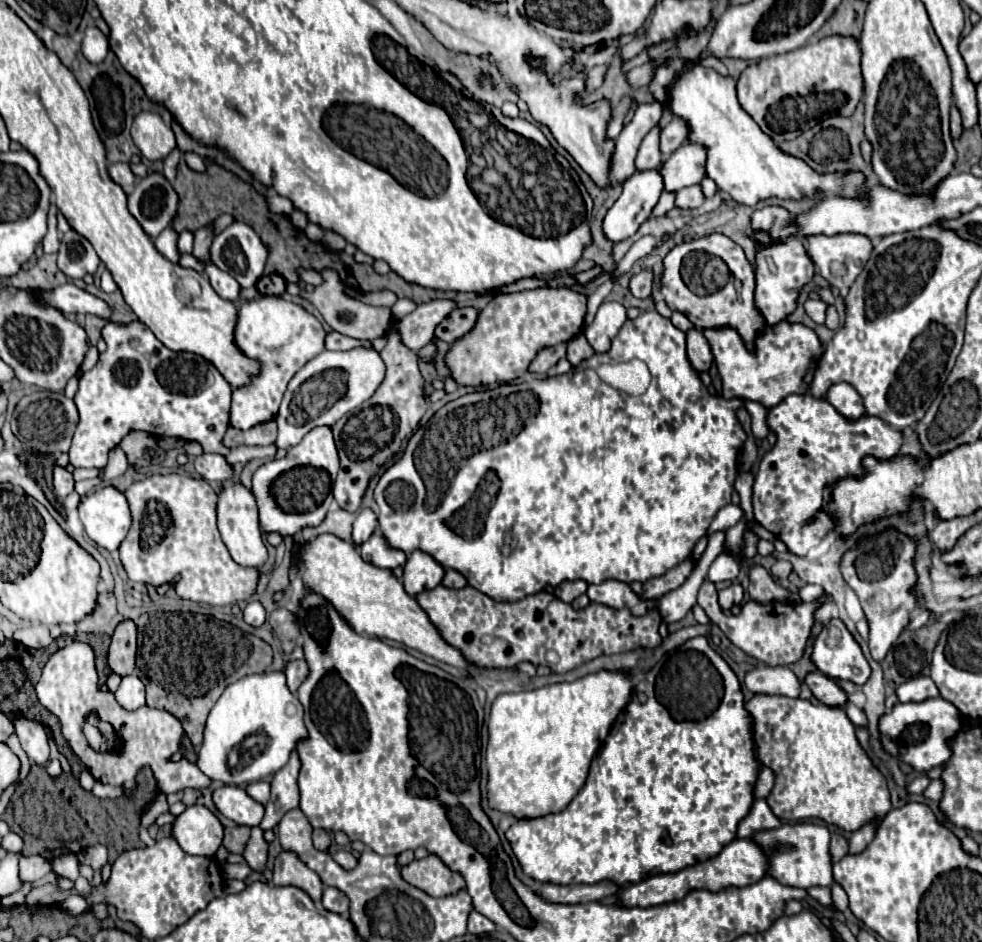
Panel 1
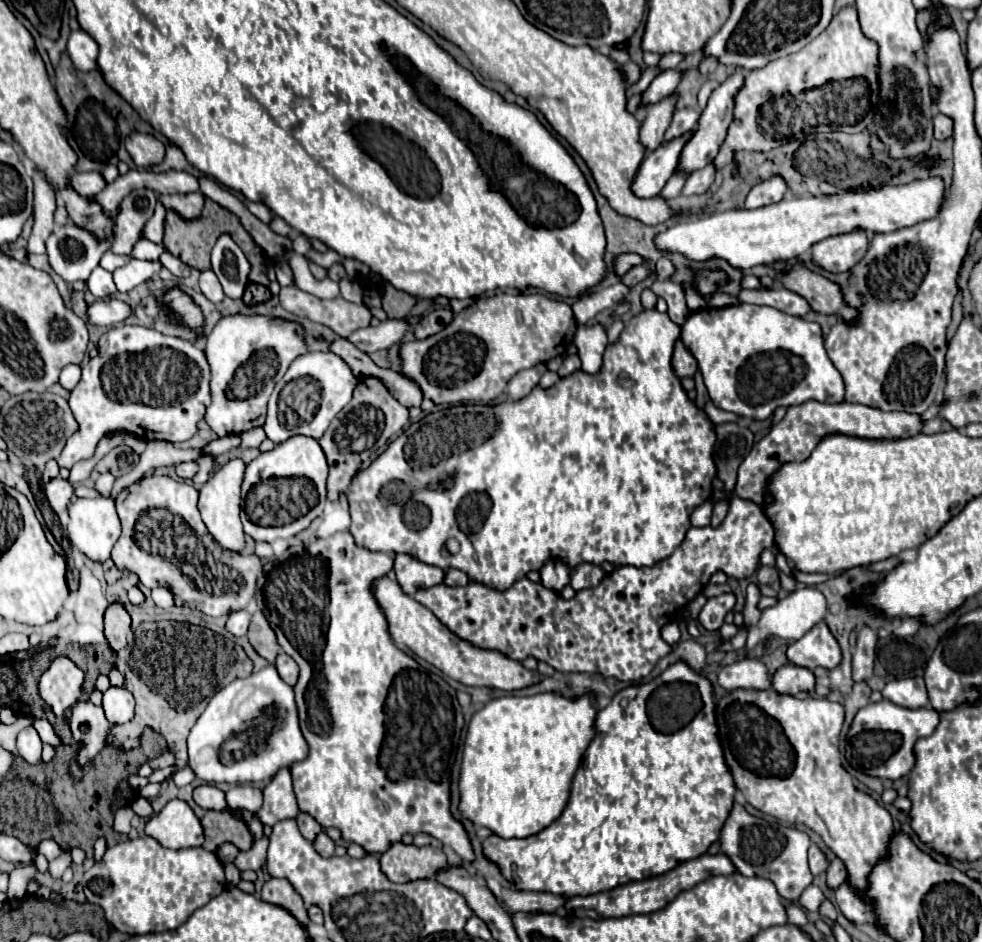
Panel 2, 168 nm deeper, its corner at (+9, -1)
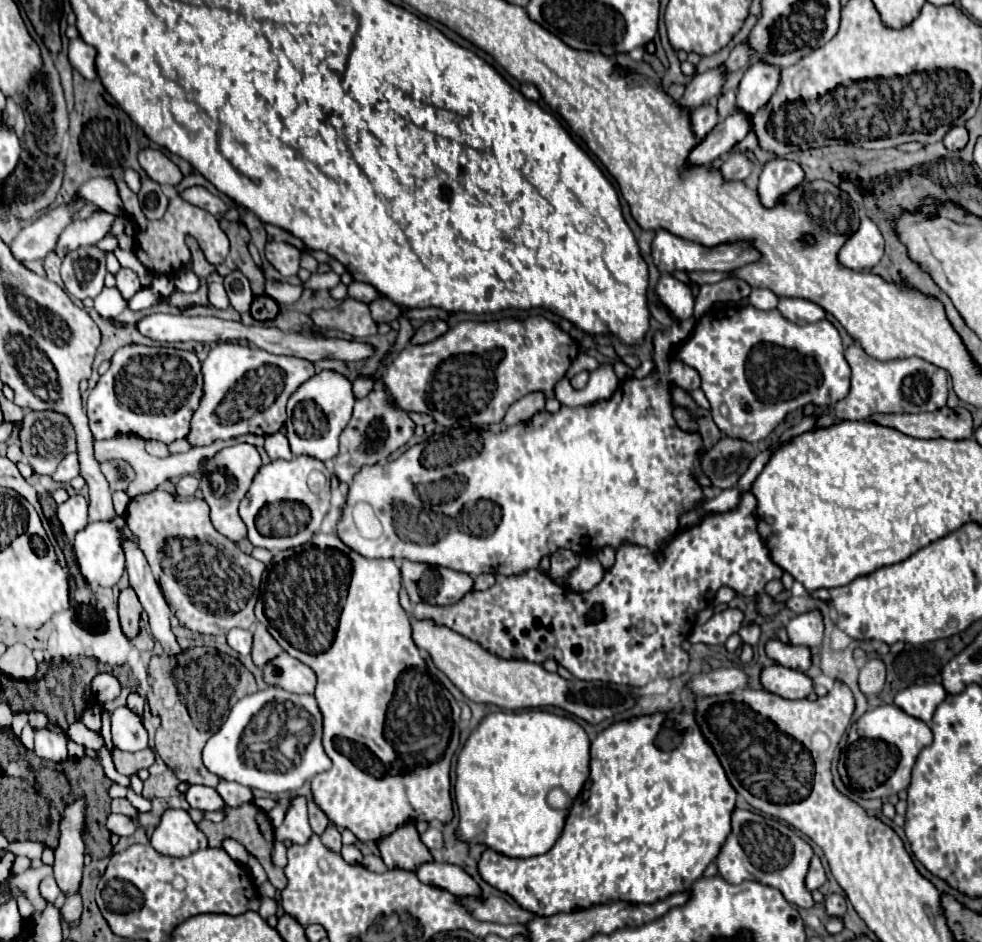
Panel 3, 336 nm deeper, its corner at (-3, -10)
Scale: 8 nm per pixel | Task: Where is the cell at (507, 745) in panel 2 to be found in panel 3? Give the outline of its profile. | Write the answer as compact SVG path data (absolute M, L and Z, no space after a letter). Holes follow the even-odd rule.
M542 709L524 711L496 711L482 719L470 733L458 757L454 797L460 813L460 835L468 843L484 843L506 857L534 857L542 855L556 843L564 829L564 815L568 809L552 809L546 803L550 789L560 787L570 799L582 791L590 771L590 737L582 725L568 715L556 715Z

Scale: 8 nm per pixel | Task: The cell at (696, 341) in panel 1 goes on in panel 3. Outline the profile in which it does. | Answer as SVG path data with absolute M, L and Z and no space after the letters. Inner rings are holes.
M672 361L670 363L670 379L678 387L682 387L684 391L694 391L694 389L700 387L698 371L688 367L686 363L680 363L680 361Z

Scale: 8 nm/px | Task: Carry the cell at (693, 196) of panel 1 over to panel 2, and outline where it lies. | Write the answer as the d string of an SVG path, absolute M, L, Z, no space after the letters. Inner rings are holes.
M710 162L708 166L700 168L700 170L694 170L688 178L688 182L684 184L684 190L682 194L684 196L696 196L696 194L706 194L708 188L712 186L714 182L714 176L716 176L716 166Z

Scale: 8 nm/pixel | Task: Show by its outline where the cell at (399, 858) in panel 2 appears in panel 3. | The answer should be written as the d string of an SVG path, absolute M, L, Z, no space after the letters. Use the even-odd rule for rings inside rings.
M414 821L398 827L390 837L378 841L378 849L388 869L400 867L406 871L418 871L424 863L434 861L430 849L420 841Z

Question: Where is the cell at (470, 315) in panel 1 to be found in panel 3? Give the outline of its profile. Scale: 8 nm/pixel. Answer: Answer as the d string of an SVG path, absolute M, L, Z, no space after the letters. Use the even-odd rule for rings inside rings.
M428 321L428 323L424 323L418 331L416 331L416 335L412 337L412 343L414 345L422 345L422 343L430 343L430 341L434 341L434 339L438 339L440 335L444 335L448 331L448 323L446 321Z

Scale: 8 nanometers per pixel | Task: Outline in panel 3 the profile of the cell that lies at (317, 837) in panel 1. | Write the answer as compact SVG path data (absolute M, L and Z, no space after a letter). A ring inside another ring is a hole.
M308 799L308 813L310 813L310 827L316 835L322 835L328 827L328 817L314 805L314 801Z

